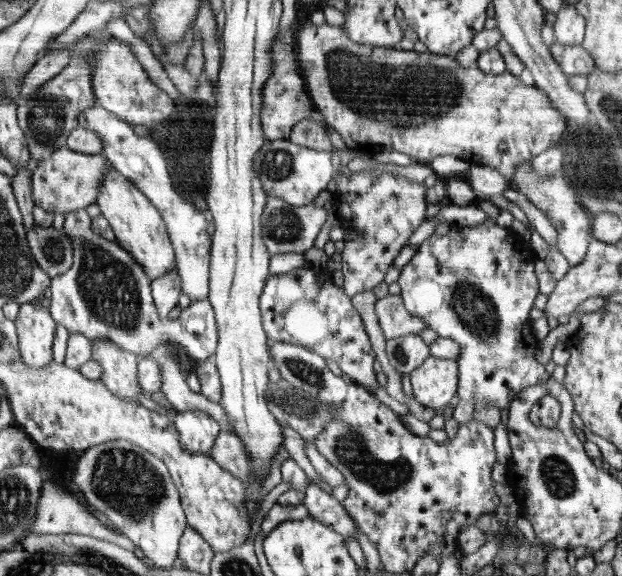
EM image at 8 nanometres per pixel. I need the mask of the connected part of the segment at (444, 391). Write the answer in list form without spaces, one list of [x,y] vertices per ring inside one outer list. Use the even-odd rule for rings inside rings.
[[[430,356],[410,373],[413,396],[417,402],[443,409],[459,392],[460,370],[457,361]]]

